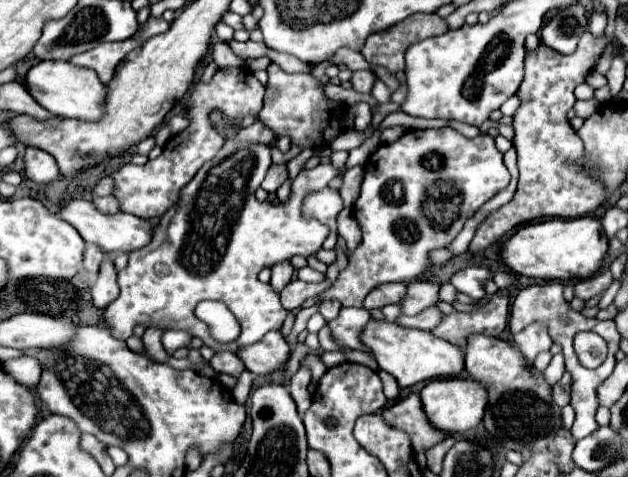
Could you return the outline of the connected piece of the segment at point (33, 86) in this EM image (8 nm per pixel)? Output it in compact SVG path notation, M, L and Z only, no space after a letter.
M44 60L34 64L24 78L26 90L46 108L50 114L64 116L64 118L82 118L82 120L98 120L104 108L106 86L98 80L96 72L90 68L74 66L70 62L60 60Z

